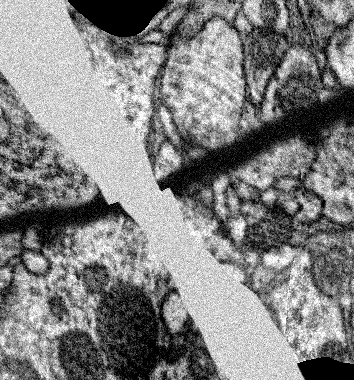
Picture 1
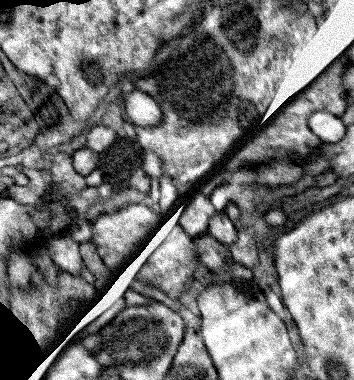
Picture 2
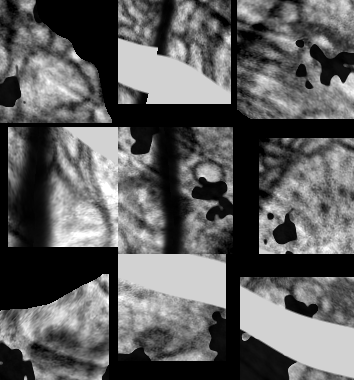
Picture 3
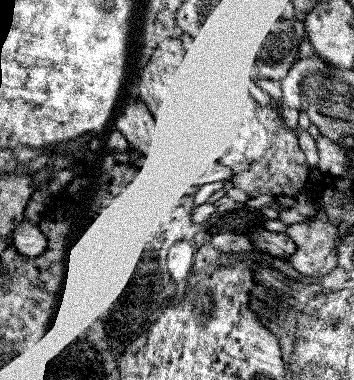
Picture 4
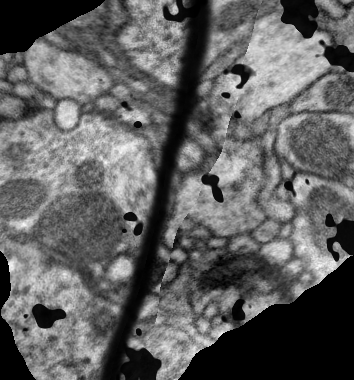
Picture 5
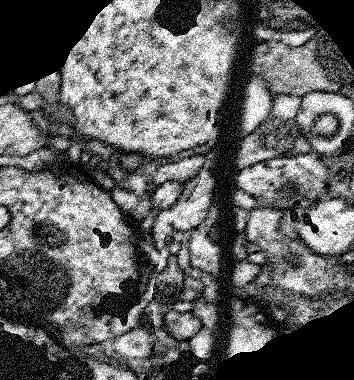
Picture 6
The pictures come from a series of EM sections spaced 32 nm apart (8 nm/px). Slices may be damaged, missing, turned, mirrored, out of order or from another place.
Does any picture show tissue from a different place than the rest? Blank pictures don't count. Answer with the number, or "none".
none

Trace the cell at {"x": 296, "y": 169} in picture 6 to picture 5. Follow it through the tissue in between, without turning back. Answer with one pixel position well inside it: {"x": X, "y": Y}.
{"x": 324, "y": 144}

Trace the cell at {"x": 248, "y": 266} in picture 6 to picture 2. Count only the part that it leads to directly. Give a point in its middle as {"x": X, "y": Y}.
{"x": 64, "y": 252}

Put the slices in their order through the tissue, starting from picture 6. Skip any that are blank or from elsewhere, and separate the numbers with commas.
6, 3, 1, 4, 2, 5

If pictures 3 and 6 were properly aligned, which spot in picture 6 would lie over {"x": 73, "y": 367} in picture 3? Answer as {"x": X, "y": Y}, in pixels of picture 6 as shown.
{"x": 85, "y": 355}

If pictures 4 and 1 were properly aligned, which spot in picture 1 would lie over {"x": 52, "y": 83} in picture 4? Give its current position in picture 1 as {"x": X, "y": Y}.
{"x": 37, "y": 174}

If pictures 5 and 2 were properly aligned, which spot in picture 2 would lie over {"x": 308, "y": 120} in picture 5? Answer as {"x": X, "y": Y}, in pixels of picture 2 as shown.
{"x": 170, "y": 342}

